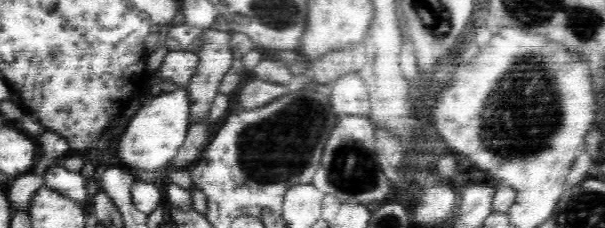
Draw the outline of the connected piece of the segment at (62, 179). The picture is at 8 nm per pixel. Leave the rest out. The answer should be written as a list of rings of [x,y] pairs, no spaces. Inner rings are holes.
[[[62,164],[49,169],[44,174],[44,185],[48,186],[49,189],[56,190],[57,192],[64,194],[68,199],[75,200],[80,204],[83,204],[87,199],[87,188],[85,183],[87,181],[88,172],[73,172],[63,167]]]

